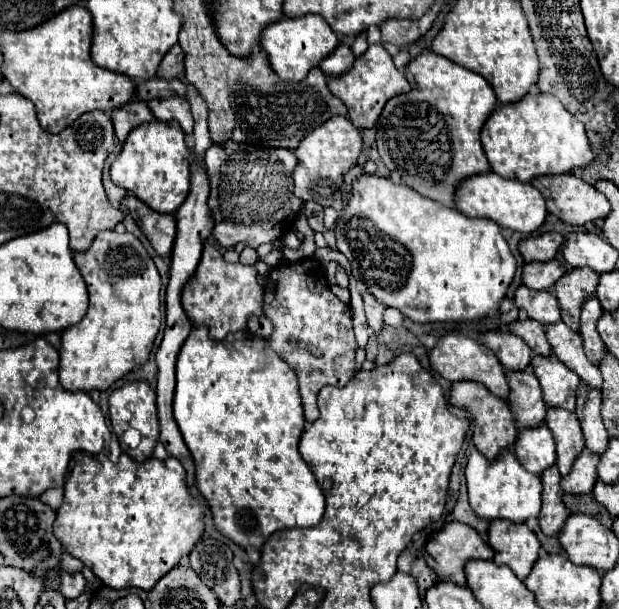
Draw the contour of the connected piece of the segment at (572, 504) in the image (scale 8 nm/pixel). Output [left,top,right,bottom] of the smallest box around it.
[564,493,602,515]

